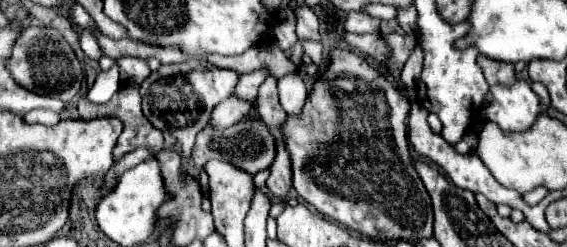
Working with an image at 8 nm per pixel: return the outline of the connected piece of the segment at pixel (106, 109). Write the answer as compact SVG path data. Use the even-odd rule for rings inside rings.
M121 84L119 92L107 102L107 104L91 104L85 96L79 100L79 112L81 116L91 116L91 114L97 114L97 116L115 116L123 122L123 132L121 132L121 138L117 140L117 146L113 150L113 160L117 162L119 158L123 158L125 154L129 154L131 150L135 148L149 148L153 154L159 154L163 150L163 132L157 130L155 126L151 126L151 122L147 122L147 118L143 116L141 112L141 94L139 94L139 86L133 86L133 84Z

